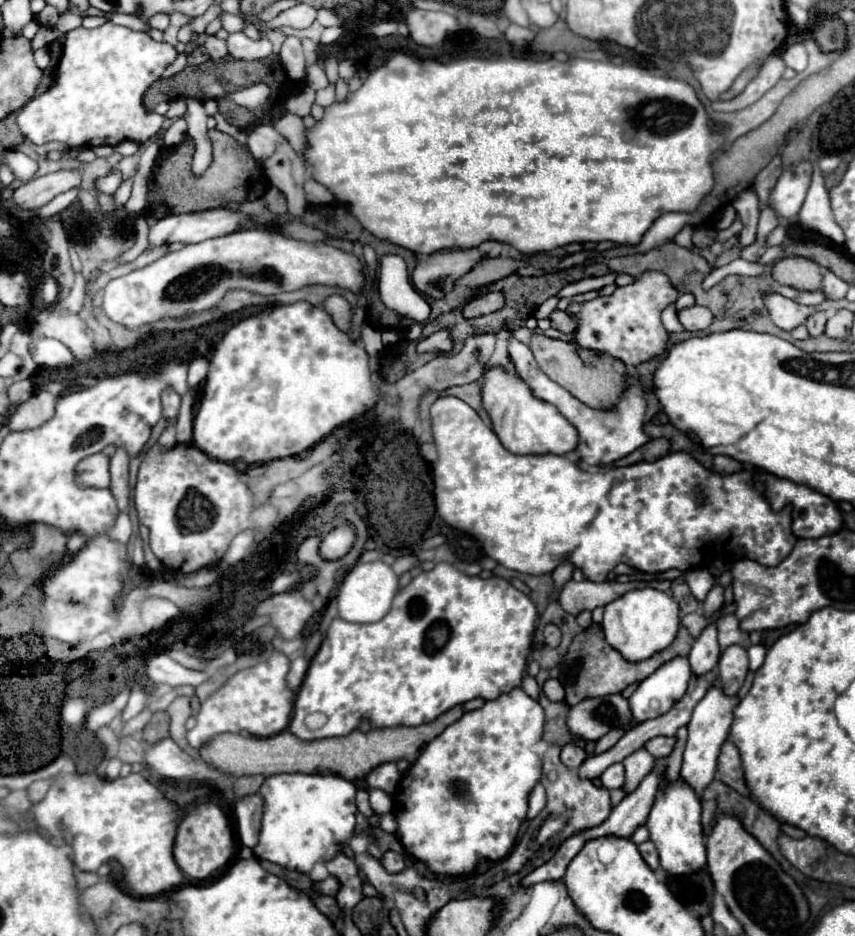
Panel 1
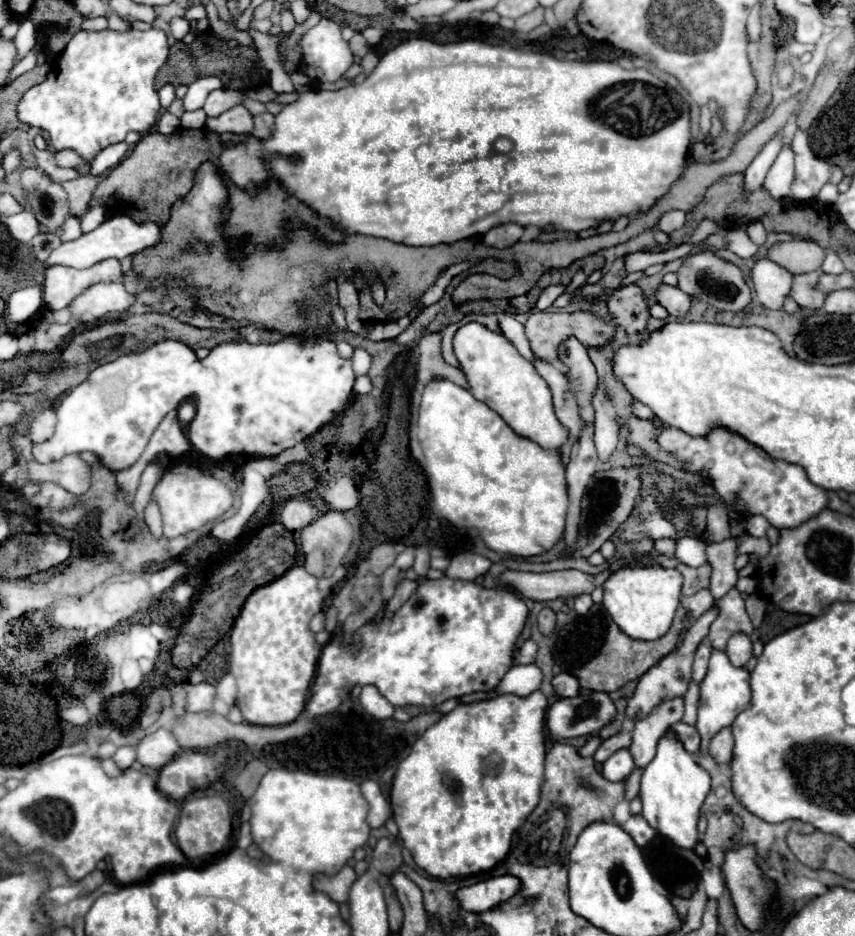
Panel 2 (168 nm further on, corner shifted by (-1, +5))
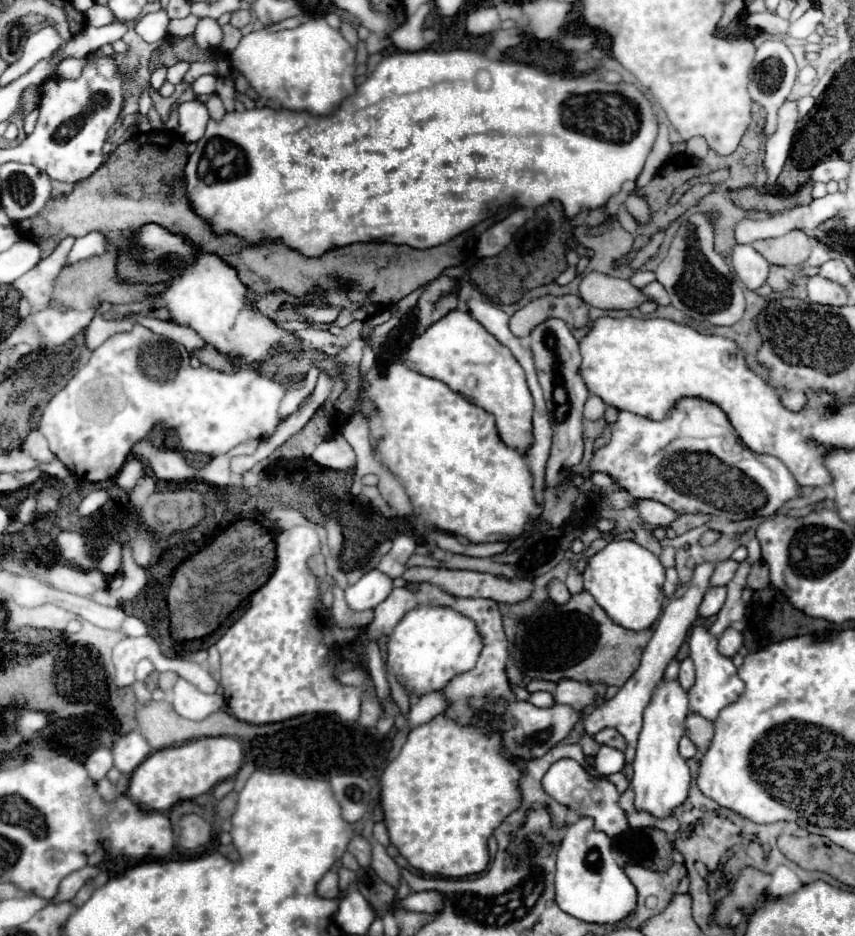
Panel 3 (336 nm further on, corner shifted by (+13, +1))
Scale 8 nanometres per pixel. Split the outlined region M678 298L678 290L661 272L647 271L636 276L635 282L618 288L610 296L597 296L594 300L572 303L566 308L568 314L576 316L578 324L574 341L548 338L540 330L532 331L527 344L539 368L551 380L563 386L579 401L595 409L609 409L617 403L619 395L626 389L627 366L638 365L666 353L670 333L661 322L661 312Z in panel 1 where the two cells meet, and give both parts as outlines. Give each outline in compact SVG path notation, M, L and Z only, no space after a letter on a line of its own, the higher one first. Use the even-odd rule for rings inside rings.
M656 271L638 274L633 284L618 286L610 296L597 296L589 302L572 303L566 308L567 313L578 320L574 342L583 349L609 353L626 366L663 356L670 333L661 322L661 312L677 298L678 290L665 274Z
M540 330L532 331L529 337L531 341L528 340L527 344L543 373L587 406L595 409L612 408L626 389L627 366L619 358L611 357L609 353L583 349L574 341L548 338Z

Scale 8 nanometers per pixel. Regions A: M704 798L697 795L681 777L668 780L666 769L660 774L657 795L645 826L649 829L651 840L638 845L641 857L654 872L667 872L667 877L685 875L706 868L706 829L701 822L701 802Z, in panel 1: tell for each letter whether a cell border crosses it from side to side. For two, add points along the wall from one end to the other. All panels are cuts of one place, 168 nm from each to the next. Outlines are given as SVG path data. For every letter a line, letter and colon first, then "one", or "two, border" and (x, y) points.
A: two, border (651, 840), (658, 854), (660, 869)

